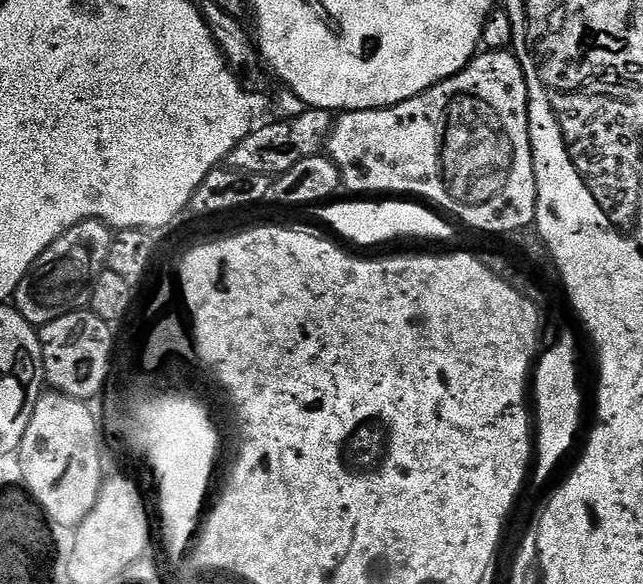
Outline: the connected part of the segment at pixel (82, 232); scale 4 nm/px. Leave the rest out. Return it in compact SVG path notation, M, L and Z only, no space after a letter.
M83 220L70 226L70 230L66 230L66 234L62 234L62 238L55 240L30 266L30 270L22 278L14 297L14 307L22 314L22 318L26 318L26 322L30 322L34 326L43 326L54 322L54 318L62 318L71 312L87 309L92 303L94 282L108 263L113 235L113 229L102 223L101 220Z

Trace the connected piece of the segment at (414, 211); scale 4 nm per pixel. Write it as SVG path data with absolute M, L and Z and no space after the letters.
M352 198L352 201L336 203L325 203L319 209L320 220L329 224L341 236L341 241L384 244L387 240L400 240L403 236L413 236L416 240L448 240L452 236L452 228L447 224L449 221L439 211L408 198Z

